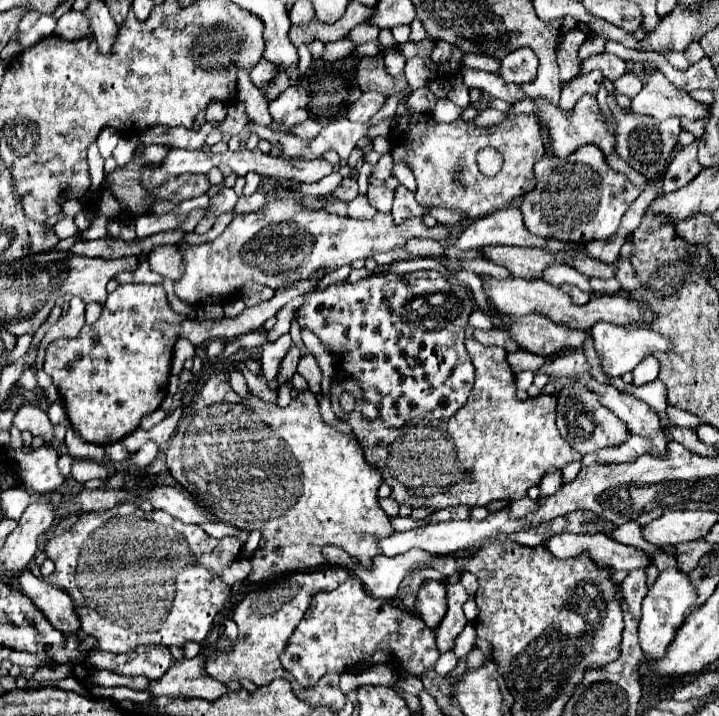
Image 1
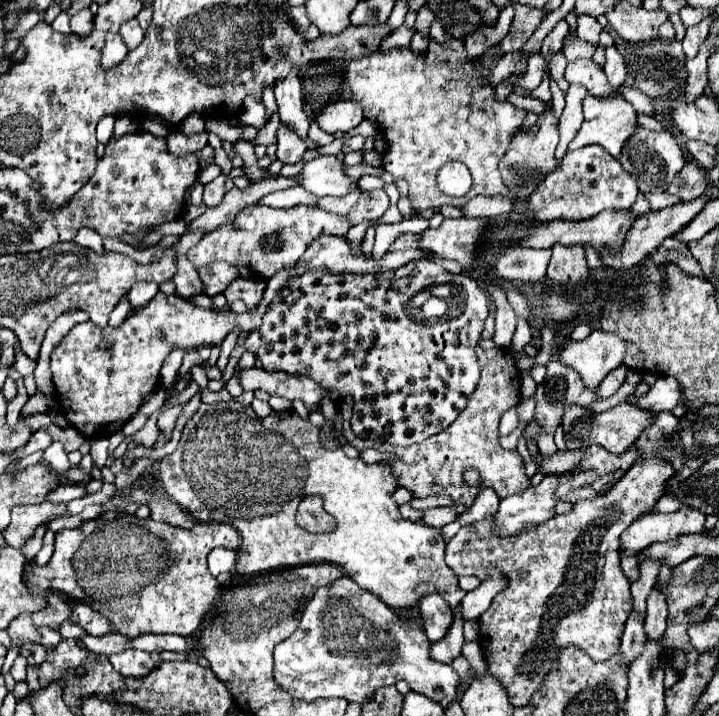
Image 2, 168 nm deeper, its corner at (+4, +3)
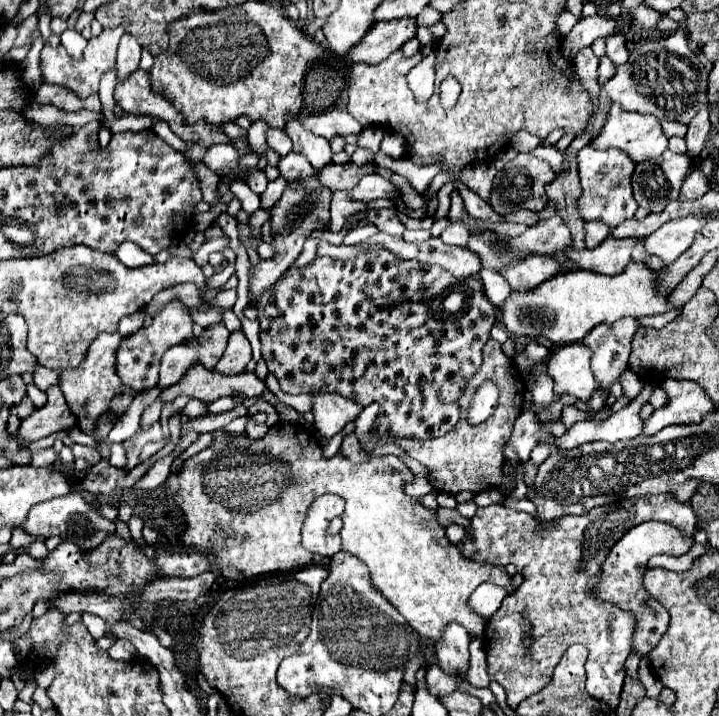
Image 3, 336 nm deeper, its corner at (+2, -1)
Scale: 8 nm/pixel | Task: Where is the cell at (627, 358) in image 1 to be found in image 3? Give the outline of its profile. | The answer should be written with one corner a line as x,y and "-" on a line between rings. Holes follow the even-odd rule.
583,343
563,345
551,357
547,373
553,377
555,391
559,395
575,395
581,401
589,401
595,393
591,351

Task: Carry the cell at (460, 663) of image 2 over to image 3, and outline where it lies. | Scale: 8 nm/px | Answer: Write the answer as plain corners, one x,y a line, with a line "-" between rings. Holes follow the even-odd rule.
473,639
469,645
469,671
465,673
465,681
471,687
487,687
489,685
489,675
487,675
487,665
485,665
485,651
483,651
483,641

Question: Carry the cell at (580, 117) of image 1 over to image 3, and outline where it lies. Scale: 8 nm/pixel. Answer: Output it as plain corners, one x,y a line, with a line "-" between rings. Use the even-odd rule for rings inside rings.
613,103
609,113
607,113
605,125
599,131
599,135
591,141
591,147
619,149
619,151
625,151
635,163
639,163
639,161
645,161
645,159
659,157
667,149
667,137
663,135
657,117
641,115
641,113
629,113
629,111
623,111
617,103

